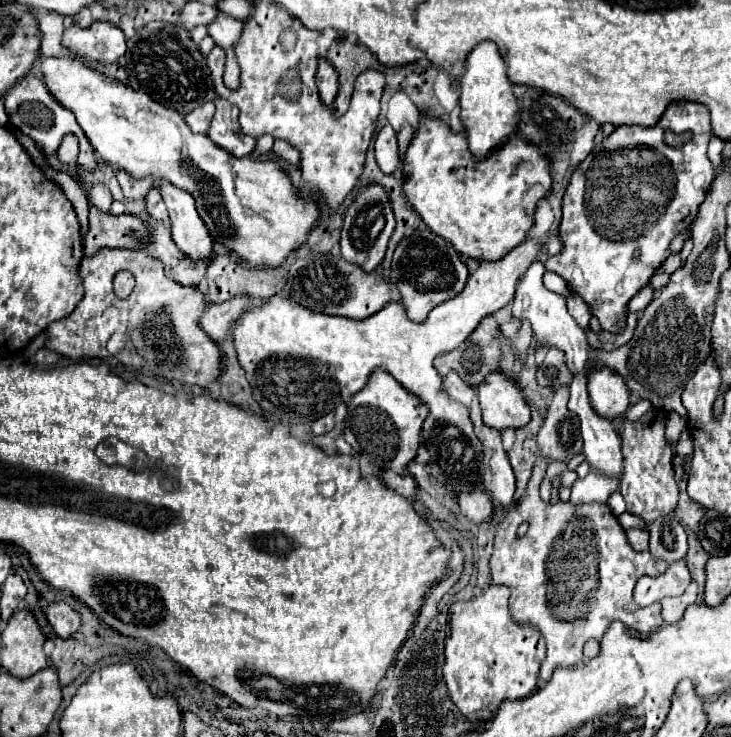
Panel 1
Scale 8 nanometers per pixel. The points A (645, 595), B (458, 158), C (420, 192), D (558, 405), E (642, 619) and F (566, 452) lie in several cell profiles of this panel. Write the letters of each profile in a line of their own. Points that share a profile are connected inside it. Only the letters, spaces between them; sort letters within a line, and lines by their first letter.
A
B C
D F
E

